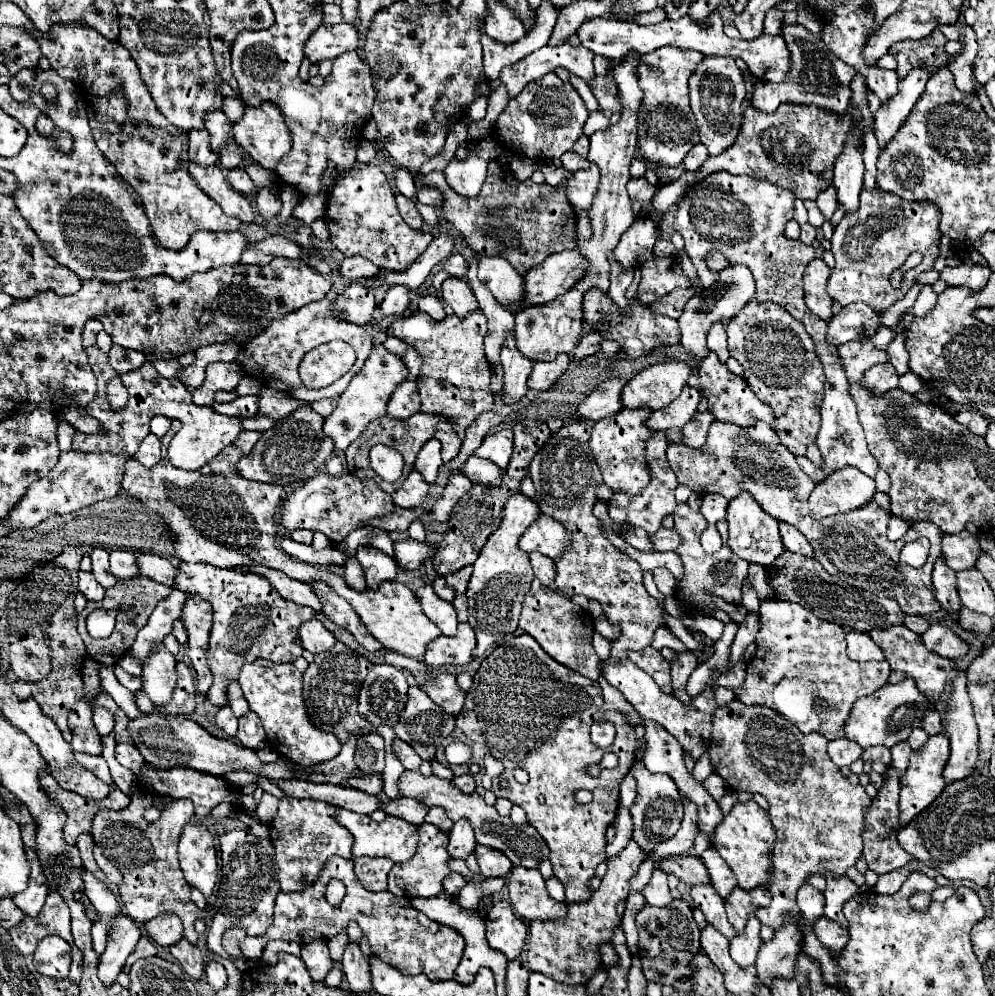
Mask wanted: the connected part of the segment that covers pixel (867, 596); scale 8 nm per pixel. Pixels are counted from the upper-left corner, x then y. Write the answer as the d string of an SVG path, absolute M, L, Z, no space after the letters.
M784 552L772 566L766 568L772 586L778 590L782 600L800 602L808 610L812 610L820 620L834 622L842 628L858 630L858 632L872 632L882 628L900 626L904 622L904 612L900 610L898 602L892 598L878 598L872 592L864 592L854 588L838 578L832 578L816 558L806 558L794 552Z

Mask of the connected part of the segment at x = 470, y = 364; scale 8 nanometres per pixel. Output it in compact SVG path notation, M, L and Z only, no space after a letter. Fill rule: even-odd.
M474 310L466 318L446 316L444 320L432 320L426 312L414 312L406 318L400 318L388 326L388 336L398 336L400 340L412 344L424 358L418 386L422 396L422 408L420 412L432 412L432 414L444 414L454 420L454 430L460 438L464 438L464 430L486 410L492 408L494 396L490 394L490 364L484 354L484 336L486 336L486 316L482 310Z

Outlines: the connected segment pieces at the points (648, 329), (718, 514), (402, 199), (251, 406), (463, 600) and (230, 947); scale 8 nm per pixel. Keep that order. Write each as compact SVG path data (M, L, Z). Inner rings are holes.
M634 280L630 284L630 288L626 290L626 298L630 302L628 308L620 308L606 292L602 290L588 290L584 294L584 300L582 300L582 310L584 310L584 328L600 334L602 338L606 340L614 340L618 342L620 346L628 346L630 354L634 356L642 356L648 352L648 346L650 350L658 348L660 344L676 344L680 340L680 330L678 330L678 324L670 322L668 316L662 316L662 314L654 314L648 306L640 304L638 298L636 298L636 286L638 282Z
M706 494L702 498L702 516L708 520L708 524L716 524L718 520L726 518L726 508L728 508L728 500L720 494Z
M396 194L396 204L398 204L398 210L400 210L402 218L406 220L406 224L420 230L422 228L422 216L416 210L416 204L410 198L406 198L404 194Z
M242 396L228 404L216 402L216 412L226 416L238 416L238 418L250 418L258 412L258 396Z
M458 594L458 596L452 600L452 604L454 604L456 610L458 610L458 620L460 620L460 622L466 622L466 620L468 620L468 596L466 596L466 594Z
M236 928L236 930L226 930L226 932L224 932L222 946L224 946L224 950L226 950L232 958L236 958L236 960L244 960L242 954L240 954L240 940L242 940L244 936L246 936L246 934L244 934L244 930L240 930L240 928Z

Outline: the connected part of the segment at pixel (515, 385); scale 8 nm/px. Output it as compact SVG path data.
M512 332L508 334L508 338L506 338L504 346L502 346L500 362L504 366L504 392L502 392L502 402L504 404L516 404L528 392L526 380L530 376L532 362L518 352Z

